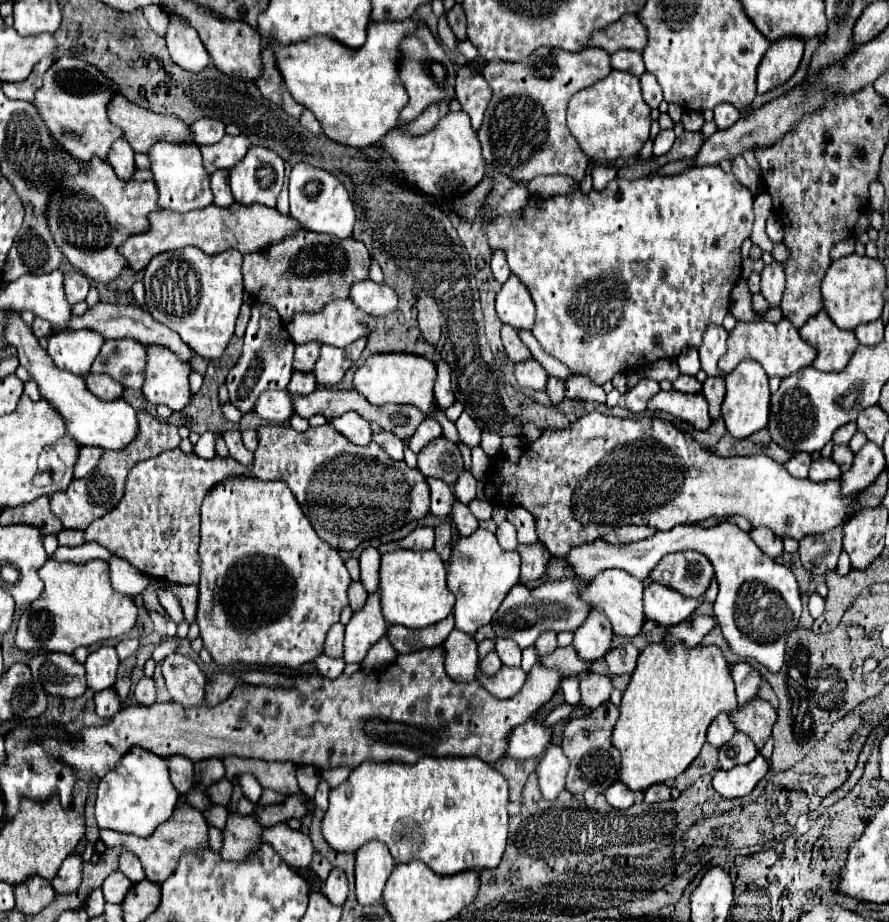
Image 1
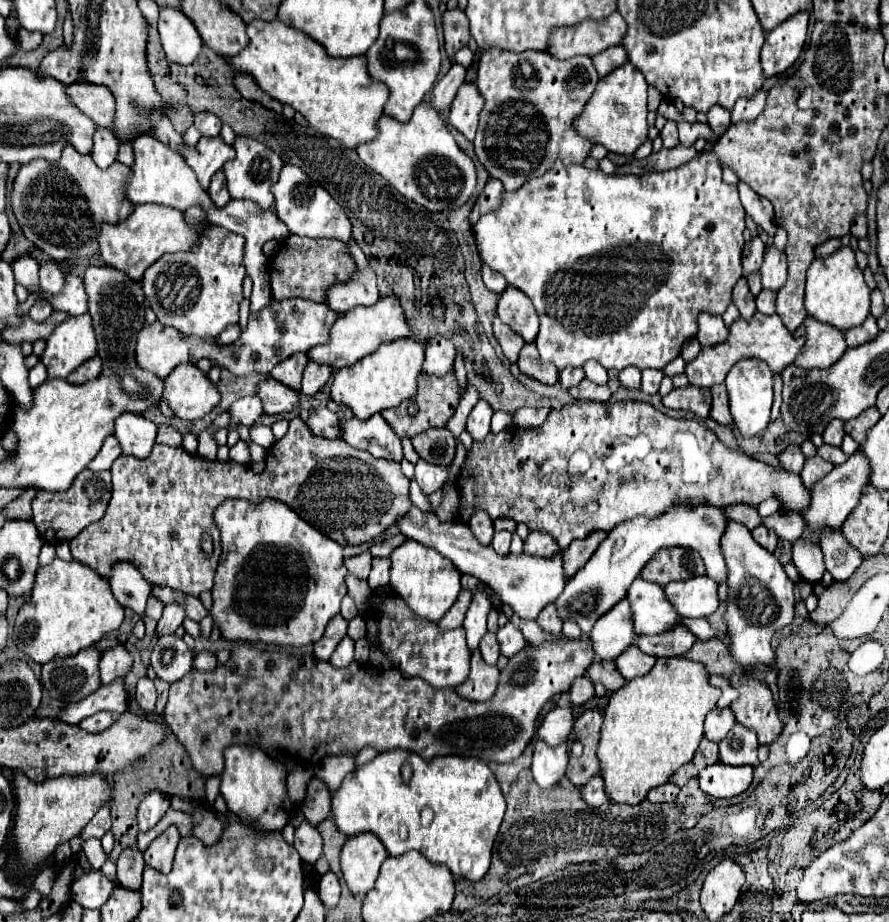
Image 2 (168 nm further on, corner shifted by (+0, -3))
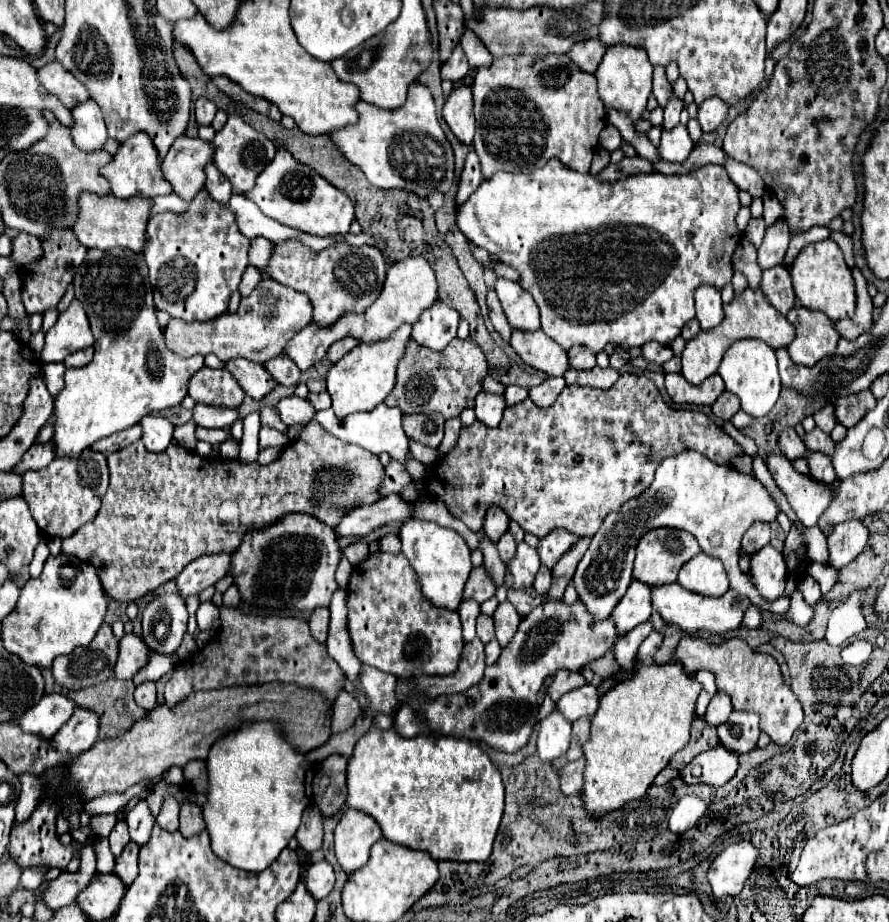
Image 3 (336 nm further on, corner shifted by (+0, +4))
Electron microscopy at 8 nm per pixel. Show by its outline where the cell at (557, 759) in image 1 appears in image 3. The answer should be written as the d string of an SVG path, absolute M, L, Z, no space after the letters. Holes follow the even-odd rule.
M557 711L549 713L539 723L539 739L537 739L537 755L545 763L553 763L569 749L571 741L571 723Z

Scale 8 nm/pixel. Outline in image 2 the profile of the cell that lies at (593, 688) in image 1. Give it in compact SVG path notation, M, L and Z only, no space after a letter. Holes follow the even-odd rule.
M585 676L577 678L571 682L571 688L569 688L569 700L573 706L583 706L587 700L591 700L595 696L593 692L593 682Z

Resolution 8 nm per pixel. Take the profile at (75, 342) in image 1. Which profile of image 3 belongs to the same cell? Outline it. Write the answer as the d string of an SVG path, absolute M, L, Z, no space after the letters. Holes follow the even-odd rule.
M73 301L71 307L59 315L57 323L45 335L45 347L41 353L43 363L63 361L67 355L81 351L93 345L93 335L85 309L79 301Z

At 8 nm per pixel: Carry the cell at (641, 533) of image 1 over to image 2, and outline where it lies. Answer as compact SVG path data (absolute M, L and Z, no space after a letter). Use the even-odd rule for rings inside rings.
M593 532L585 540L573 540L567 550L563 550L563 574L567 580L573 578L573 574L587 562L587 558L597 550L601 538L605 538L605 532Z

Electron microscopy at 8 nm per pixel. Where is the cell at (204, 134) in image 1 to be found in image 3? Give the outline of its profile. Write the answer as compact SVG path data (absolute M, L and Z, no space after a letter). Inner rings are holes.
M199 97L195 101L195 121L197 121L197 125L211 125L215 113L217 113L217 107L209 99Z

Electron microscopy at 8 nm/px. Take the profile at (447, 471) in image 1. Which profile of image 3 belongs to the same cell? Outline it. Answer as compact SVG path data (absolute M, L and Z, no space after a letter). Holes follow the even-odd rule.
M429 413L429 415L403 415L403 429L407 433L407 437L437 449L441 439L443 439L443 429L445 429L445 419L437 413Z

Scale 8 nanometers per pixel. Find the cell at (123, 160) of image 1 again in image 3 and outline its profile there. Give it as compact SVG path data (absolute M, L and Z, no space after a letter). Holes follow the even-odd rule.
M85 101L71 109L75 125L71 127L71 135L77 147L83 151L97 151L103 149L105 141L109 139L107 127L103 121L103 113L95 101Z

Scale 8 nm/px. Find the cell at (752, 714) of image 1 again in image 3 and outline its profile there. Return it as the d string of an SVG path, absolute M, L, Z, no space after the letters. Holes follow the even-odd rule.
M689 637L679 643L675 661L681 661L687 673L697 673L699 669L713 671L717 675L719 691L725 691L731 697L733 709L757 713L761 717L761 731L767 733L777 745L787 745L803 723L801 703L783 683L777 661L771 655L753 651L743 639L731 639L723 645L709 645Z

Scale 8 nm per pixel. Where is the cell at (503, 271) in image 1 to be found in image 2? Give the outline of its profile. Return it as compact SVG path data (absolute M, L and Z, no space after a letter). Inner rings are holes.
M481 266L481 274L483 274L483 282L485 282L485 286L487 286L491 292L501 294L501 292L507 288L507 280L505 280L503 274L493 272L493 270L487 268L487 266Z

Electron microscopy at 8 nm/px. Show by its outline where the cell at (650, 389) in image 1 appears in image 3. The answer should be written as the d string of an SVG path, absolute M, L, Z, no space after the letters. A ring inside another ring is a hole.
M655 341L645 343L645 345L641 347L641 353L643 353L645 361L647 361L647 363L653 363L653 365L663 365L665 361L669 361L669 359L673 357L671 347L659 345L659 343L655 343Z

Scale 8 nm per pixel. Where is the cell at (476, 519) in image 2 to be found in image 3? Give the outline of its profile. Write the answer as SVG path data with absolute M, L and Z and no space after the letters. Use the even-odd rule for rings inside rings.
M489 507L489 511L485 513L483 531L493 543L497 543L497 539L507 531L507 525L509 517L505 515L505 511L501 511L501 507Z

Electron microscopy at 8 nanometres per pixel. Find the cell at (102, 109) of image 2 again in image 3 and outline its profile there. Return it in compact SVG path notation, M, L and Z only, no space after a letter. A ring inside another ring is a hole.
M57 61L39 69L39 81L65 107L73 107L73 103L85 103L85 99L91 99L87 87L69 71L65 71Z

